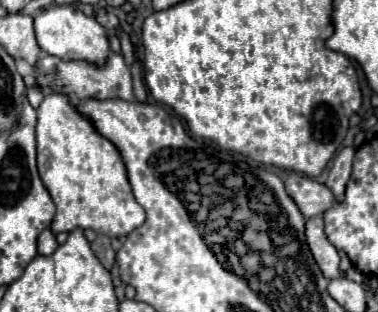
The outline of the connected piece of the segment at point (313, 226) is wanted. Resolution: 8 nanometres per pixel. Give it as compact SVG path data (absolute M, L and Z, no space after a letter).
M320 216L308 218L306 220L306 242L310 246L310 252L318 264L318 268L322 270L322 274L330 280L336 278L340 274L340 256L336 252L336 248L326 240L324 234L324 222Z

